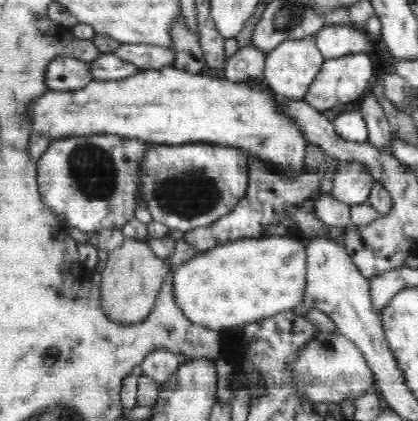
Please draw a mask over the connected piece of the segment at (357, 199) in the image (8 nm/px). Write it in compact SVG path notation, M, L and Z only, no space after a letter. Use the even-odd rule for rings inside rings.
M339 162L330 194L349 206L356 206L368 201L374 182L364 165Z

